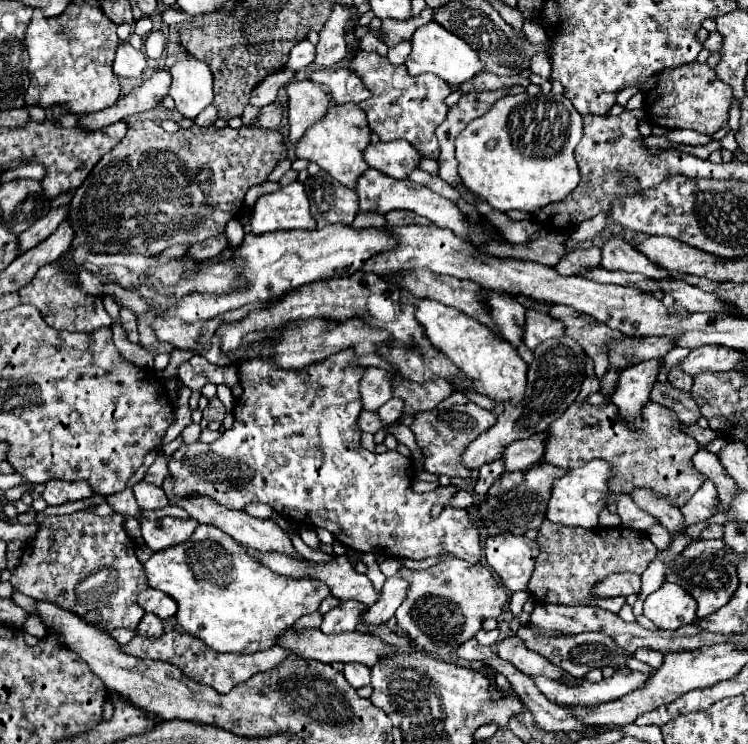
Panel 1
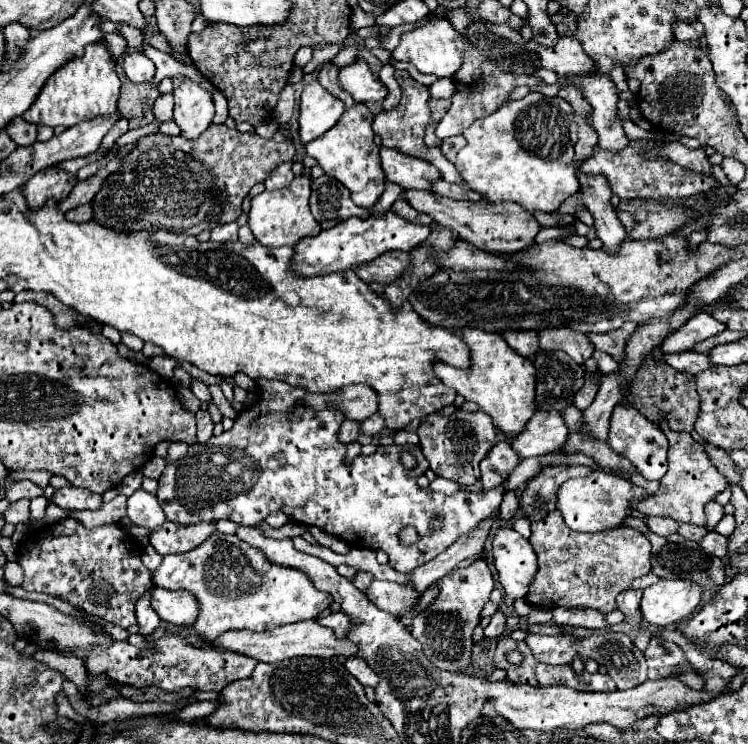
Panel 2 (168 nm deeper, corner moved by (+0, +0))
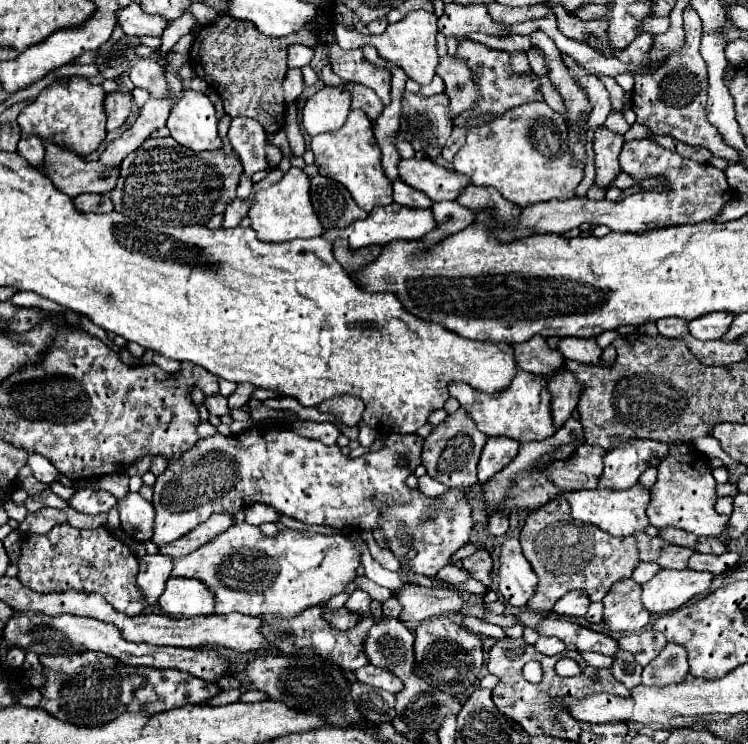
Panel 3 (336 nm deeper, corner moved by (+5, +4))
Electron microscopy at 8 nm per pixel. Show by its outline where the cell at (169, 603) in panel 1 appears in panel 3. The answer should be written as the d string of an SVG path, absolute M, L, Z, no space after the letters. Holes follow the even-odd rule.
M169 578L165 592L159 598L159 604L165 614L177 616L177 618L179 616L205 616L205 614L213 614L215 610L213 592L209 590L209 586L205 586L205 582L197 582L195 578Z

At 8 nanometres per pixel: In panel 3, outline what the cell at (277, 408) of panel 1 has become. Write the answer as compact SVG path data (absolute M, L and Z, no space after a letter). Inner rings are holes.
M279 426L279 434L261 434L265 430L253 428L241 436L225 438L221 434L211 436L207 440L199 440L191 450L187 450L179 460L171 460L167 470L157 478L153 486L153 506L155 506L155 524L153 524L153 544L159 548L175 542L177 538L183 538L189 530L193 530L197 524L205 522L211 514L223 512L235 516L239 510L261 502L273 506L279 514L285 514L289 518L295 518L303 524L311 526L327 526L341 530L343 526L353 526L357 530L369 530L381 528L383 534L391 542L391 552L403 560L409 550L415 550L417 556L411 558L407 564L413 572L435 576L443 566L451 562L451 556L469 542L471 536L471 506L469 502L457 502L457 506L445 516L437 516L433 520L425 520L423 514L431 508L437 508L441 502L437 498L427 498L417 488L409 488L405 484L407 476L415 472L415 468L421 464L421 450L423 450L423 438L417 434L401 436L401 434L389 434L385 438L385 446L378 451L367 452L355 460L341 454L339 446L325 446L319 440L309 440L293 430L287 430ZM399 458L407 458L407 466L399 466ZM399 524L403 524L409 542L401 540Z

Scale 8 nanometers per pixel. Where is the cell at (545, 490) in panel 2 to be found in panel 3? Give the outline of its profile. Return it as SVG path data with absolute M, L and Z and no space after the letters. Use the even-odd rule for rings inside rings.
M583 444L565 462L553 462L545 476L549 476L559 488L565 490L581 490L581 488L595 488L601 472L603 472L603 456L605 448Z

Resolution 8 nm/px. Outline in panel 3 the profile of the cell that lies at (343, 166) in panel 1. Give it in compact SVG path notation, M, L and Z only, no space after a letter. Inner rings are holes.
M351 110L343 128L317 134L311 140L311 150L315 152L315 166L319 168L319 174L341 182L351 192L357 206L365 212L371 212L375 206L393 202L391 180L381 166L381 150L373 136L373 124L369 118L365 118L363 110Z

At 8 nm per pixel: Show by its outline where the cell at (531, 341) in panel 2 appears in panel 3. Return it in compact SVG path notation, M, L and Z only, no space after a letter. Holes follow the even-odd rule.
M531 338L521 344L513 344L517 366L531 374L549 374L549 370L559 370L565 364L565 358L559 350L549 348L547 338Z

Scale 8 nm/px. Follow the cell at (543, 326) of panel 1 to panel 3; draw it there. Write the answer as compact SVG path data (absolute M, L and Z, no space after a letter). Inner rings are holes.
M563 338L557 346L565 358L589 364L589 366L599 366L603 348L597 346L595 338Z

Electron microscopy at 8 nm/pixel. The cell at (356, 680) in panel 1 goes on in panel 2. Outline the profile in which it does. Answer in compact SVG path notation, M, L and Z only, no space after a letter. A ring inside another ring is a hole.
M360 656L346 658L344 666L346 666L346 670L348 670L362 686L376 686L376 684L378 684L378 676L372 672L372 668L370 668Z

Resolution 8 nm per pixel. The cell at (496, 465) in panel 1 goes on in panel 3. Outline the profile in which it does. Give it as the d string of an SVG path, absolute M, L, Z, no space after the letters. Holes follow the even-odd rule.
M487 438L487 444L479 460L479 480L487 482L491 476L501 472L515 456L519 444L509 438Z

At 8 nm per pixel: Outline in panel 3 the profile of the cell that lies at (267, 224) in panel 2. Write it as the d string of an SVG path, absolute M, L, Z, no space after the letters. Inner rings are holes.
M291 168L277 184L255 194L255 204L249 210L249 220L251 228L257 232L257 238L263 242L285 242L323 234L323 226L311 206L309 178L299 168Z

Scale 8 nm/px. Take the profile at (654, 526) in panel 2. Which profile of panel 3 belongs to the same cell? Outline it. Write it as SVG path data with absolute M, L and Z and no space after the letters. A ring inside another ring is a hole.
M661 528L661 538L669 544L685 546L685 548L691 548L691 550L697 544L697 536L685 532L685 530L677 530L677 528Z

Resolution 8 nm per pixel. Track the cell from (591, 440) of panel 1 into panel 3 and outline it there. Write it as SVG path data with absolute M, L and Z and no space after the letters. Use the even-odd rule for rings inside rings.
M675 442L671 454L657 468L659 468L659 476L651 488L651 504L647 508L647 516L651 524L657 528L665 528L665 526L681 528L701 538L723 536L729 524L729 516L715 512L717 482L711 476L709 458L705 454L699 454L697 450L693 450L691 454L685 442Z

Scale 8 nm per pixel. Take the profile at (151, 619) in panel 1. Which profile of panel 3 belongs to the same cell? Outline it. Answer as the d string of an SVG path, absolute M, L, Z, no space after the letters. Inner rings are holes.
M147 554L141 560L137 584L143 590L149 604L155 604L157 598L163 594L165 582L171 576L171 570L173 570L173 558L169 558L169 556Z

